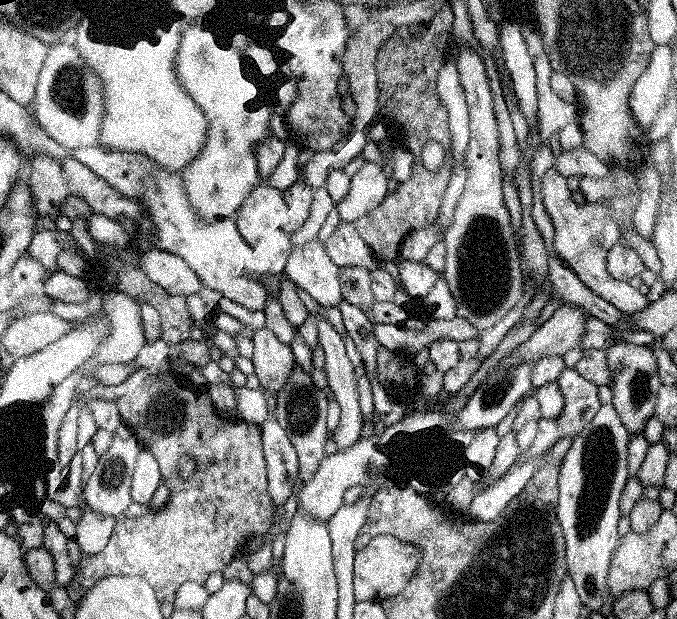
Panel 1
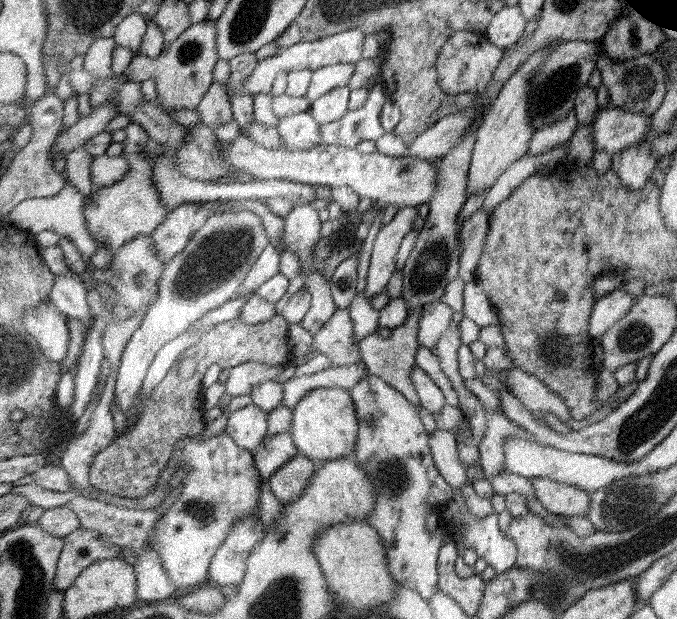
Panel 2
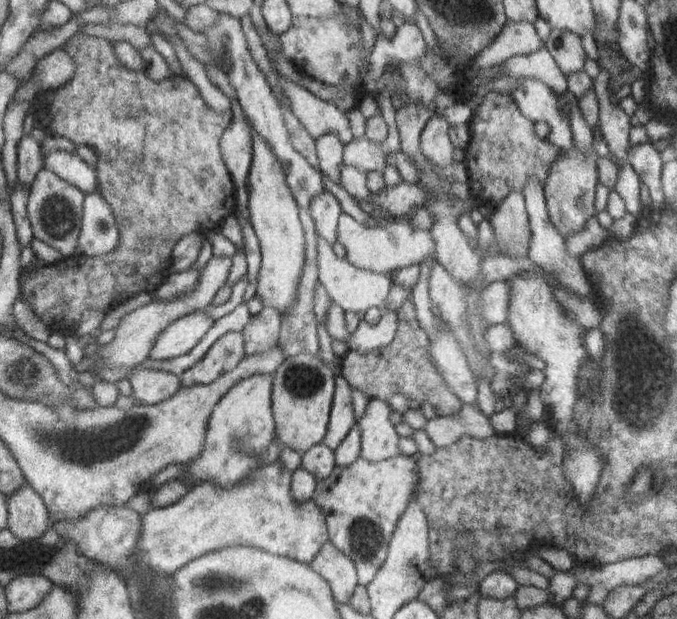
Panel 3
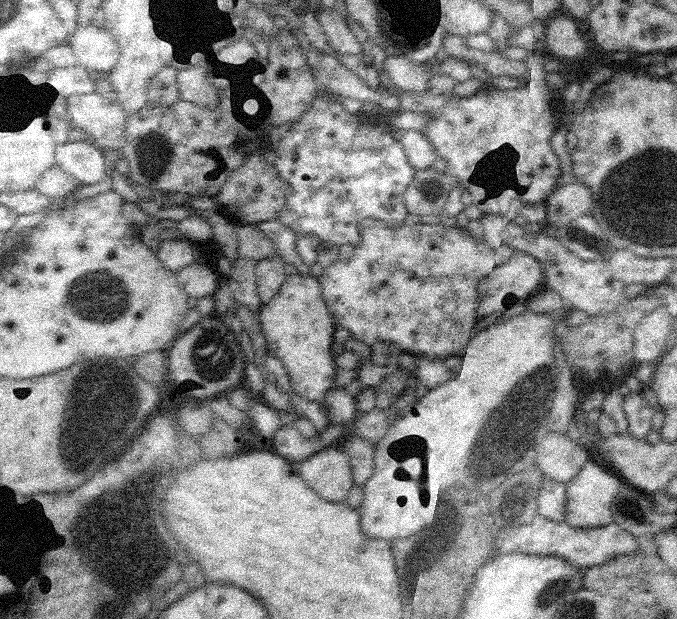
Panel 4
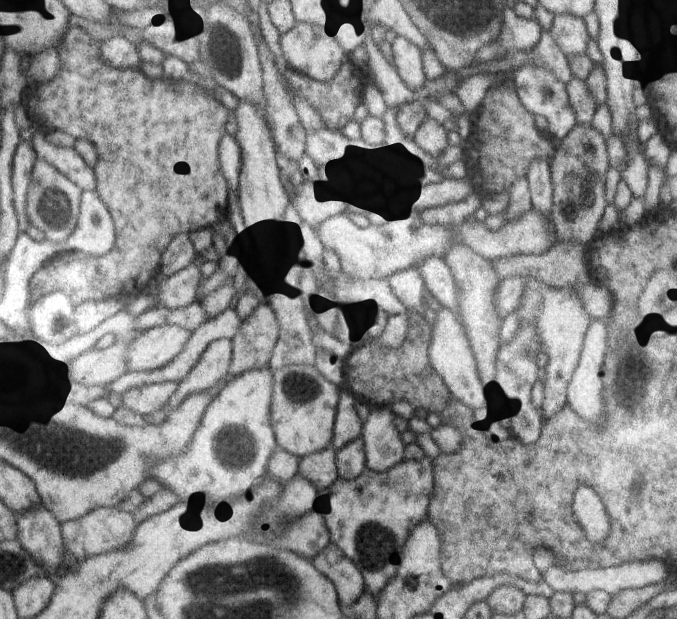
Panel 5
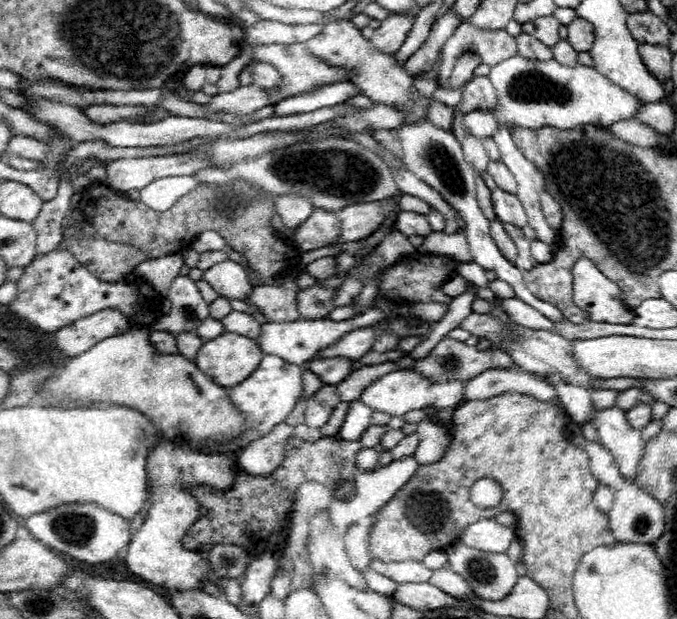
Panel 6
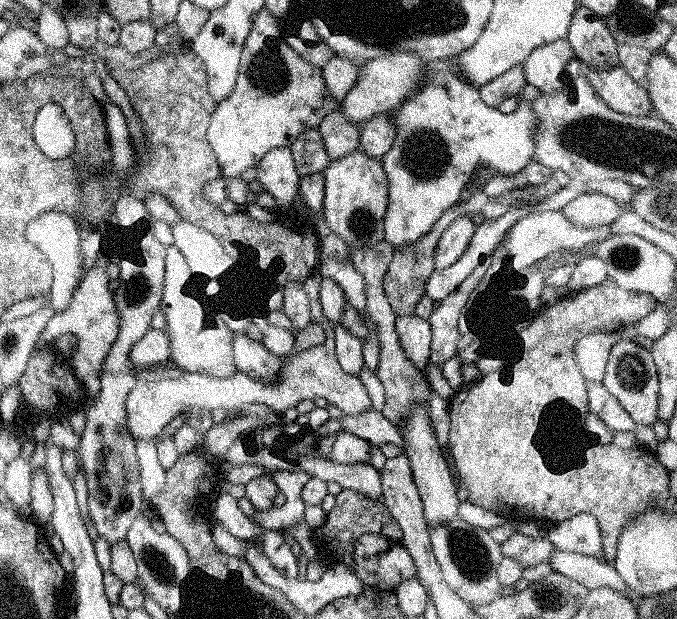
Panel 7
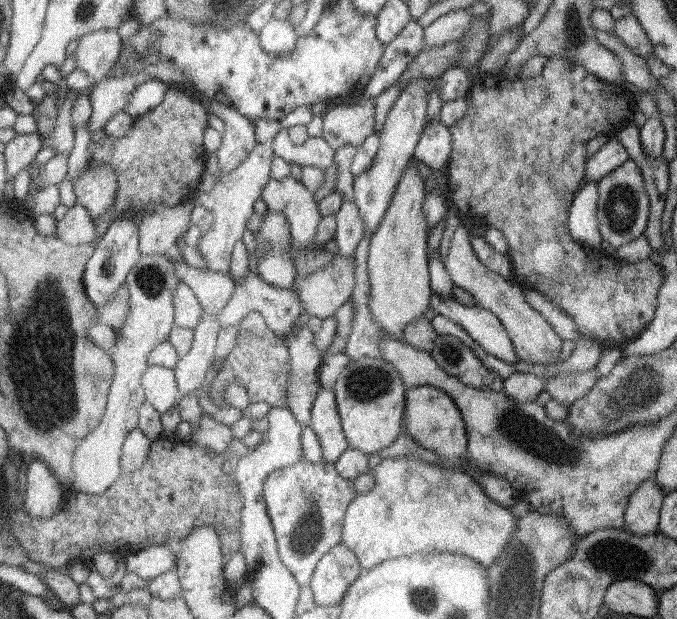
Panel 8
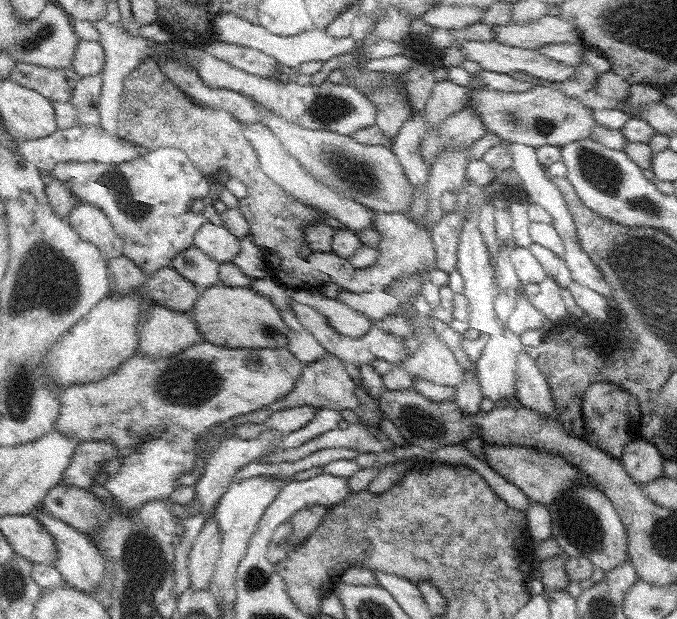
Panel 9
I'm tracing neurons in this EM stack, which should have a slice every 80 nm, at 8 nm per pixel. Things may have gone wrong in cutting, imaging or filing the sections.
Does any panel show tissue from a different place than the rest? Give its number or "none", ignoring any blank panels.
4

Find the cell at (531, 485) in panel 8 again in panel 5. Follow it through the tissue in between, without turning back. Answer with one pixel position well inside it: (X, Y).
(77, 462)

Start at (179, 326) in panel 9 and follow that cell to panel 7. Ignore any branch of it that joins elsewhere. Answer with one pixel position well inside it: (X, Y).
(378, 134)

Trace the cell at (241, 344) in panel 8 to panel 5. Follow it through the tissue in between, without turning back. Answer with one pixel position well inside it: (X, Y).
(495, 503)

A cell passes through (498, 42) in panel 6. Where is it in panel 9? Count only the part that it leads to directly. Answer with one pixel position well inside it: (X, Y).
(538, 118)

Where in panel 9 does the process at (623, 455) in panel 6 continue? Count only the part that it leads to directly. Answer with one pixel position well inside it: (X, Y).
(563, 616)

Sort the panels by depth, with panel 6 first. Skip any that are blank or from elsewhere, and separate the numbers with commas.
6, 1, 2, 9, 7, 5, 3, 8

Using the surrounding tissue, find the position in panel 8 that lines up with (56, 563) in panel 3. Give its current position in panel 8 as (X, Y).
(609, 567)

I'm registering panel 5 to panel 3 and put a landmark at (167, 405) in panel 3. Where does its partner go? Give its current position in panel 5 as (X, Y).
(164, 412)

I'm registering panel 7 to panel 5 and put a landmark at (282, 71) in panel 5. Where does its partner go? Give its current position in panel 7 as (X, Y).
(403, 537)

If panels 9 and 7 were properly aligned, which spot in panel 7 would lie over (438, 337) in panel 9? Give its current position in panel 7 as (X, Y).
(337, 393)

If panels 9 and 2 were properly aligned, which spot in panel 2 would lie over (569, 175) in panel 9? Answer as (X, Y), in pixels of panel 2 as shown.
(245, 51)

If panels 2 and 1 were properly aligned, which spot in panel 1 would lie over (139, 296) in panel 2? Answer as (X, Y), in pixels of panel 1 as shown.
(514, 191)

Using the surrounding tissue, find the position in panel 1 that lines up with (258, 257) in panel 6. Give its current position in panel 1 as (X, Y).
(386, 221)

